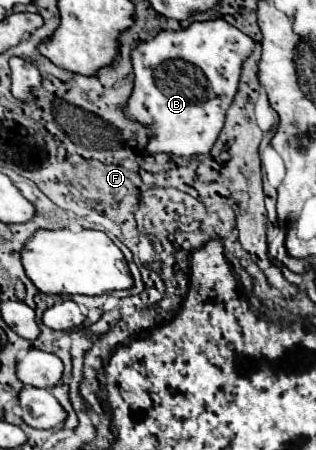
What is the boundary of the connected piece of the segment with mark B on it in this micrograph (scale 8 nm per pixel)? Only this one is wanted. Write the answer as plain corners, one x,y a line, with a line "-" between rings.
221,17
211,21
195,21
179,31
159,31
151,41
137,43
131,49
131,63
135,73
133,93
127,99
123,113
125,117
131,117
133,121
151,129
151,137
145,149
149,153
169,153
183,159
209,155
223,129
225,111
237,93
241,65
253,51
253,45
253,39

